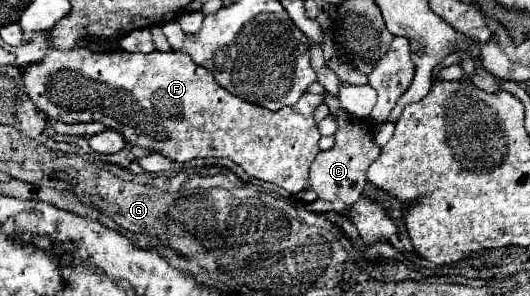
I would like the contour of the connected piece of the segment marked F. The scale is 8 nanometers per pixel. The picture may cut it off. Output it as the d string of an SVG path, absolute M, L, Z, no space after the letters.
M51 49L43 61L39 63L33 63L29 67L25 67L25 73L23 73L23 79L25 79L25 85L27 85L27 93L29 97L33 97L33 103L37 103L37 109L41 109L49 119L53 121L63 121L63 123L93 123L93 121L99 121L103 123L107 129L117 129L123 139L131 145L137 145L137 147L143 147L147 151L157 151L165 157L169 157L171 161L179 161L179 163L185 163L185 161L191 161L191 159L211 159L211 157L227 157L231 159L233 163L237 163L239 167L243 167L243 171L249 175L249 177L255 177L255 179L261 179L261 181L269 181L269 183L275 183L283 189L287 189L289 193L299 193L303 189L309 187L309 167L311 163L315 161L317 153L319 153L319 129L317 129L317 123L313 119L313 111L323 103L323 95L317 95L317 93L309 93L305 91L303 97L291 105L291 107L283 107L279 111L269 111L265 107L259 107L259 105L253 105L253 103L247 103L235 95L231 95L229 91L225 91L221 85L217 85L217 81L213 79L213 75L207 71L207 69L201 69L199 65L195 65L191 61L191 57L187 53L181 53L181 51L153 51L149 55L145 53L129 53L125 49L115 49L115 51L89 51L89 49L73 49L73 51L61 51L61 49Z

